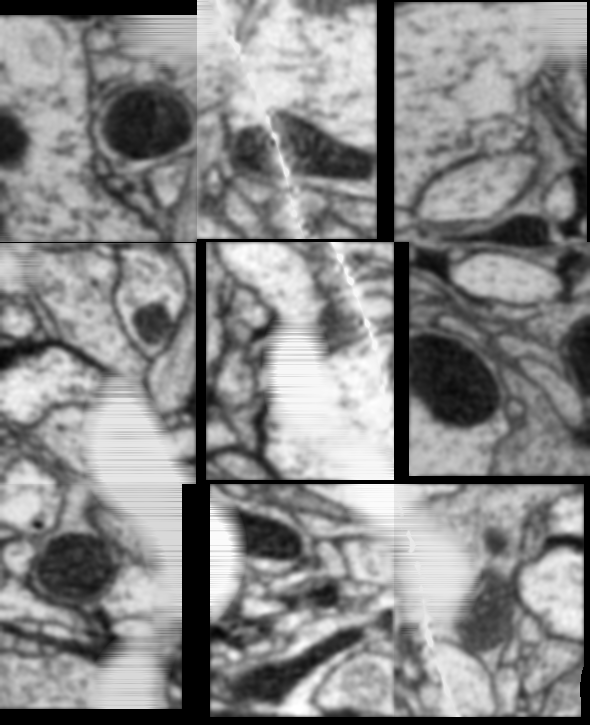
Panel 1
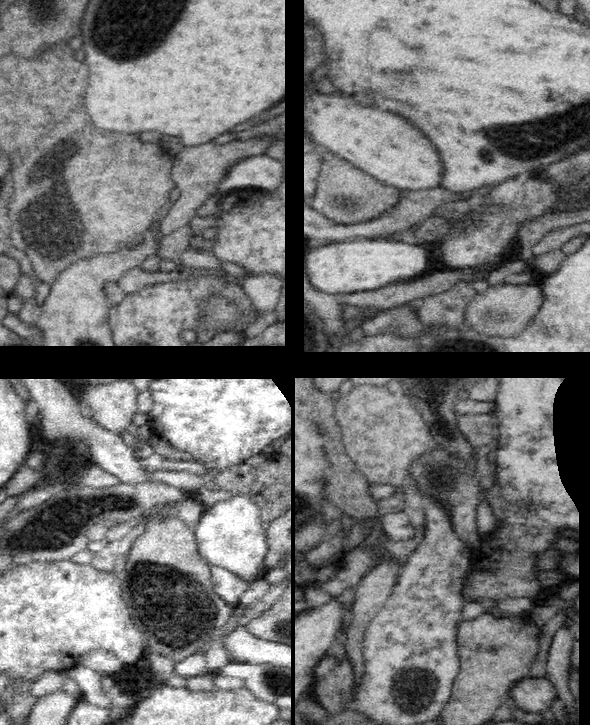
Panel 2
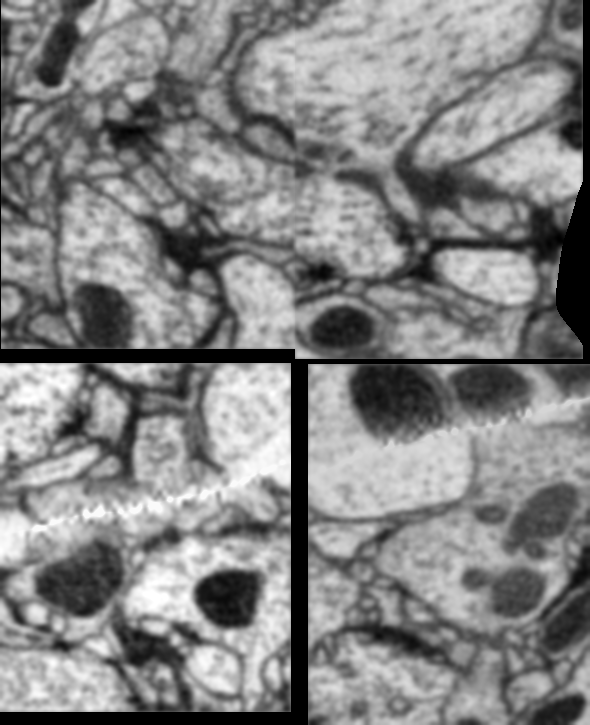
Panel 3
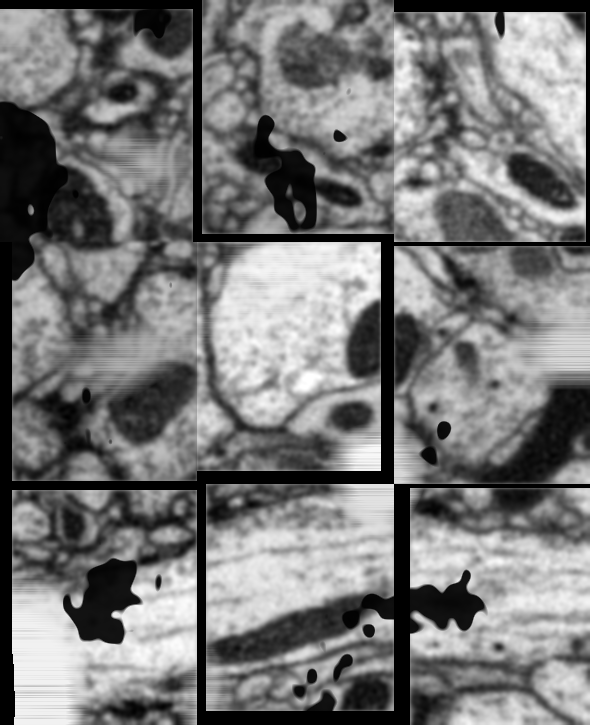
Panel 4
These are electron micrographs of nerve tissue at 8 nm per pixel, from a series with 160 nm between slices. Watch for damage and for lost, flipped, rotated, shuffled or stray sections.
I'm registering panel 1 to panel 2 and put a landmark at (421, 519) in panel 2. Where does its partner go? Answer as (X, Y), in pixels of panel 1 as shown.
(154, 175)

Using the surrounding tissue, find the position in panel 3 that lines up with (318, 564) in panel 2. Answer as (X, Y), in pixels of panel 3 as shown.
(205, 172)

